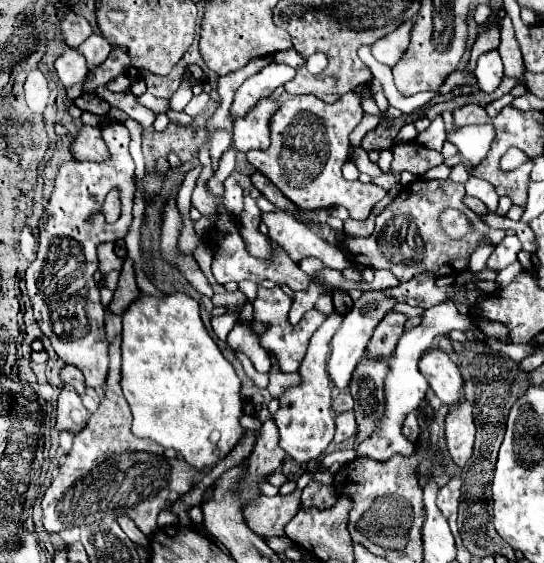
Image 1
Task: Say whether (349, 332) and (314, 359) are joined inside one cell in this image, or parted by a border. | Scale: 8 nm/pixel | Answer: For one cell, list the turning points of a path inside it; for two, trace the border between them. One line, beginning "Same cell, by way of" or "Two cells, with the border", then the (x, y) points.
Two cells, with the border (334, 390), (329, 373), (327, 372), (327, 363), (330, 356), (331, 340), (341, 327), (341, 324), (343, 324), (344, 315)

